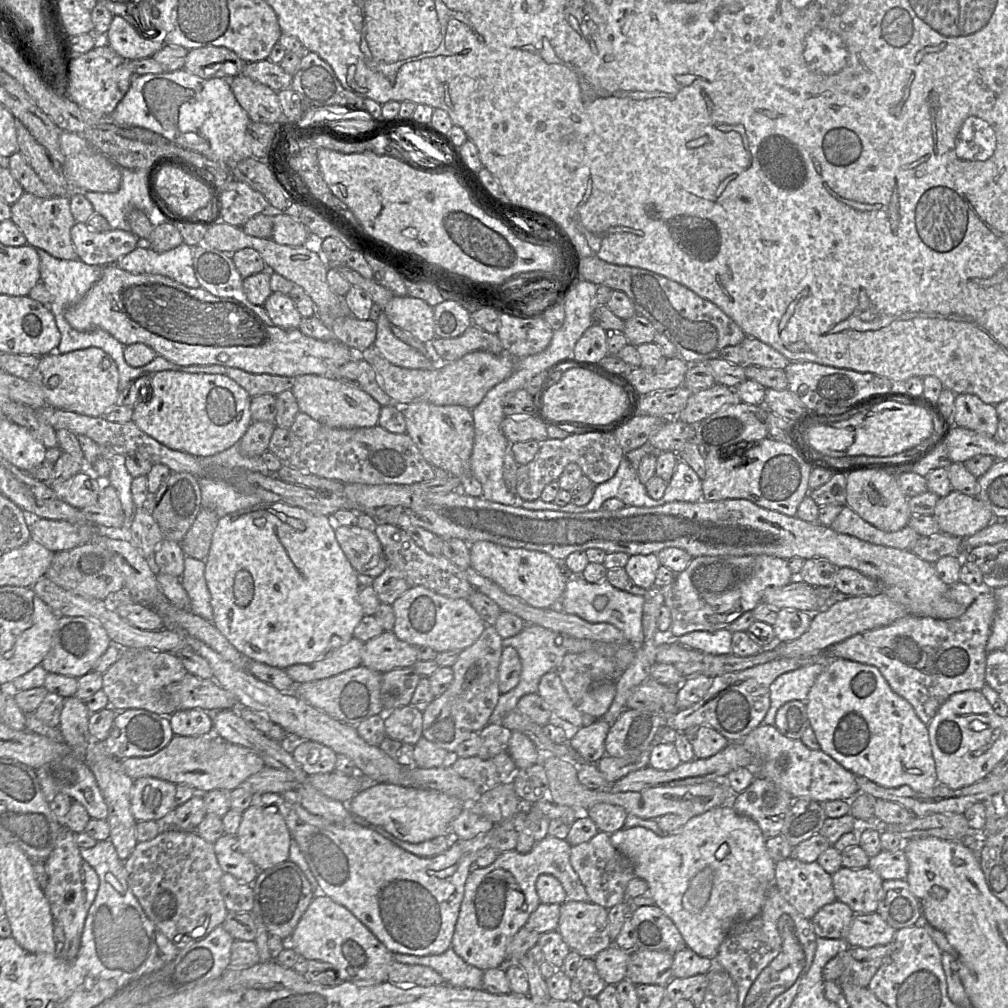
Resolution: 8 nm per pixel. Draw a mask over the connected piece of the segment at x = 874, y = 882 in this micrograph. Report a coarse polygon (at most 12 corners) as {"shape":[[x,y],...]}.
{"shape":[[841,867],[836,900],[855,914],[877,911],[884,880],[872,869]]}

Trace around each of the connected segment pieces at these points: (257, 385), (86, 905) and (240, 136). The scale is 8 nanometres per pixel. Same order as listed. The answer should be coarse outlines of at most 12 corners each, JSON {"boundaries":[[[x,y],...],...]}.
{"boundaries":[[[228,368],[226,376],[251,398],[291,390],[296,377],[250,374]],[[61,827],[43,892],[64,929],[59,956],[78,954],[99,888],[75,833]],[[133,76],[112,113],[232,175],[251,119],[228,78]]]}

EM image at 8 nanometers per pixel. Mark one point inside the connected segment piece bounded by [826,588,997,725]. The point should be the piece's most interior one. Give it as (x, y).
(925, 660)

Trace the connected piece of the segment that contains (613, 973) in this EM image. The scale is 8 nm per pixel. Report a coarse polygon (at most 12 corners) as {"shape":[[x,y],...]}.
{"shape":[[613,943],[593,958],[607,985],[626,979],[630,951]]}

